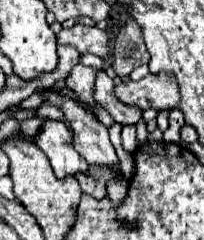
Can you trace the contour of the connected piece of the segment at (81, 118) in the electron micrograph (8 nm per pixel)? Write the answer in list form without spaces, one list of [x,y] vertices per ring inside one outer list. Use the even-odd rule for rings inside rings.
[[[44,89],[42,95],[46,103],[56,105],[64,113],[64,119],[68,121],[68,127],[72,131],[74,149],[88,163],[98,163],[98,165],[108,165],[118,169],[118,157],[108,139],[108,129],[88,109],[80,107],[80,103],[76,103],[70,97],[58,95],[56,91]]]

